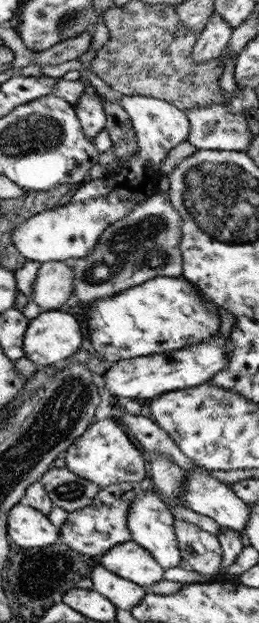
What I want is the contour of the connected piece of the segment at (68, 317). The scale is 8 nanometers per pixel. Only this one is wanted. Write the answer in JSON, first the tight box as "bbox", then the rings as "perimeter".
{"bbox":[22,308,82,365],"perimeter":[[[59,308],[57,310],[42,311],[28,321],[22,339],[23,356],[36,365],[53,365],[62,358],[66,359],[80,348],[82,340],[78,320],[72,316],[72,310]]]}

